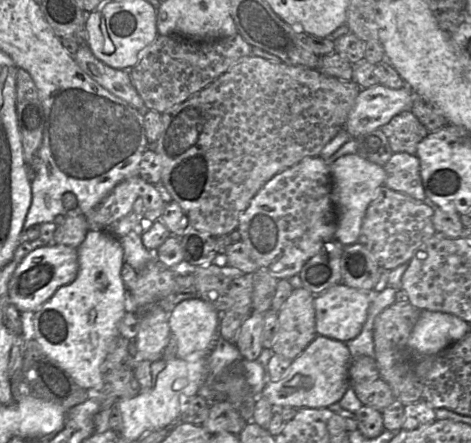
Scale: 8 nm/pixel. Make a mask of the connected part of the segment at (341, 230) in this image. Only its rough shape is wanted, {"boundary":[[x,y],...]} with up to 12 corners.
{"boundary":[[358,154],[331,165],[334,238],[358,242],[383,166]]}

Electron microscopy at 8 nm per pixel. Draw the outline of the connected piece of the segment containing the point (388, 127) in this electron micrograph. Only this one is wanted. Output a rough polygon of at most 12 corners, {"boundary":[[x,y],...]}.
{"boundary":[[411,111],[380,127],[394,153],[416,155],[429,131]]}

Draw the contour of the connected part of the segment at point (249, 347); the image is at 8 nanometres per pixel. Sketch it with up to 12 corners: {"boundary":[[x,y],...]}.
{"boundary":[[251,311],[242,323],[235,346],[249,361],[258,359],[264,314]]}

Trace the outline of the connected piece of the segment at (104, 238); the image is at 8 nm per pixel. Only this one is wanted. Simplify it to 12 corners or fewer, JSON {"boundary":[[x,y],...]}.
{"boundary":[[89,230],[75,280],[32,315],[34,339],[78,386],[126,312],[118,238]]}

